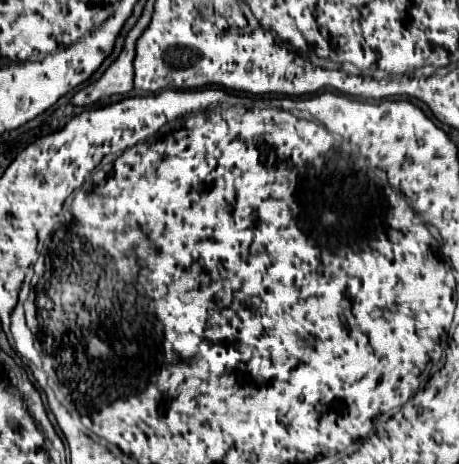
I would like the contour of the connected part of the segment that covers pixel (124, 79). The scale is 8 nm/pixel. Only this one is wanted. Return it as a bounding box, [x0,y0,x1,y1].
[73,20,149,106]

